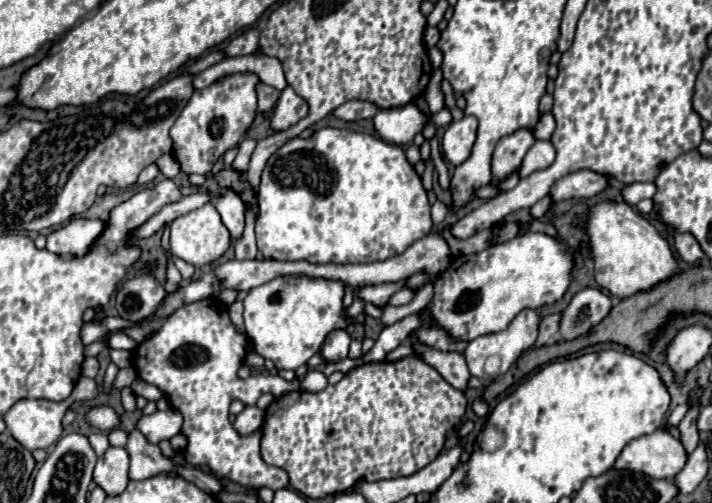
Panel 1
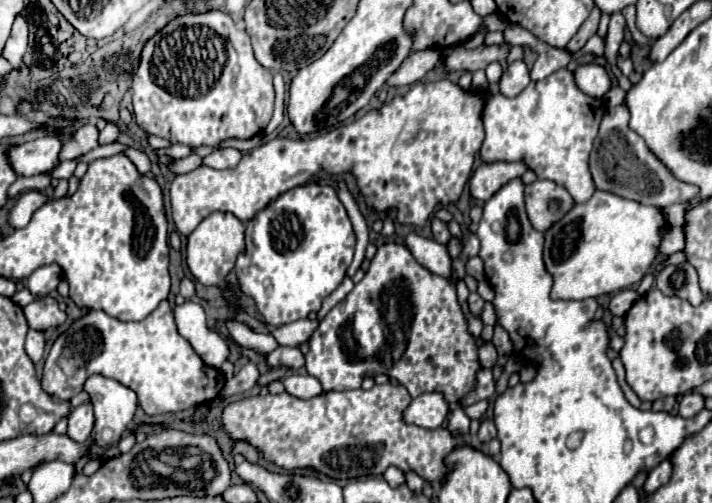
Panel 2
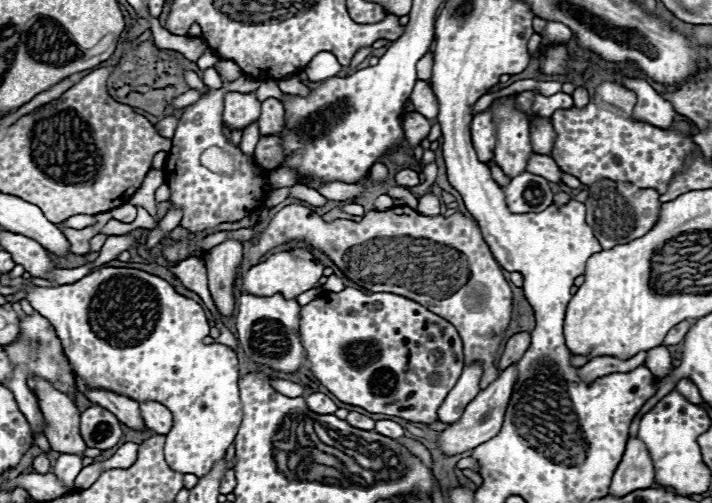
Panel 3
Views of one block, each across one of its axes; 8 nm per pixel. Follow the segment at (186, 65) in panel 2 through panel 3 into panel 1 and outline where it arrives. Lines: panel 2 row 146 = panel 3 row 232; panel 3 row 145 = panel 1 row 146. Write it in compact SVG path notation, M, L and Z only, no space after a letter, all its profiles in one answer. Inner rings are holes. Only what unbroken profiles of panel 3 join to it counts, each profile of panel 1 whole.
M250 72L230 74L192 94L188 106L182 110L180 118L170 130L174 140L172 154L184 174L208 174L214 166L216 156L220 158L228 148L240 142L240 136L244 136L246 128L256 116L256 82L258 76Z

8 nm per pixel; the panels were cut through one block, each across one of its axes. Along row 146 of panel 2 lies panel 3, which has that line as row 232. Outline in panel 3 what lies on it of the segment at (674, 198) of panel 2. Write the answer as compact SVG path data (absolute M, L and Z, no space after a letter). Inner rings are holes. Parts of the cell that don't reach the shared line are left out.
M598 180L588 186L586 206L586 222L594 230L594 236L602 244L604 250L618 246L620 242L630 242L632 238L644 236L652 226L656 226L660 216L662 202L658 200L660 194L654 188L636 188L628 182L612 182L612 180Z

